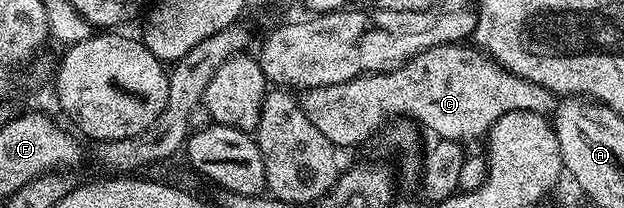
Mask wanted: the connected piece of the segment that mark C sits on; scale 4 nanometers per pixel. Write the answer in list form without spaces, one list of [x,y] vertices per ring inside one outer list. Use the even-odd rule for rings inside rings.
[[[472,44],[435,46],[414,56],[397,70],[385,74],[361,73],[360,77],[352,78],[349,82],[305,89],[303,95],[304,98],[299,99],[299,104],[306,116],[310,116],[310,124],[314,124],[314,128],[318,128],[318,132],[322,132],[322,136],[326,136],[326,140],[330,140],[337,148],[356,146],[359,142],[366,141],[380,125],[383,127],[399,118],[411,120],[425,131],[433,130],[436,138],[449,138],[461,144],[468,144],[471,138],[483,139],[488,129],[510,112],[534,112],[548,116],[558,105],[557,95],[552,94],[550,88],[534,84],[502,68],[502,64],[494,61],[491,54],[485,54]]]

